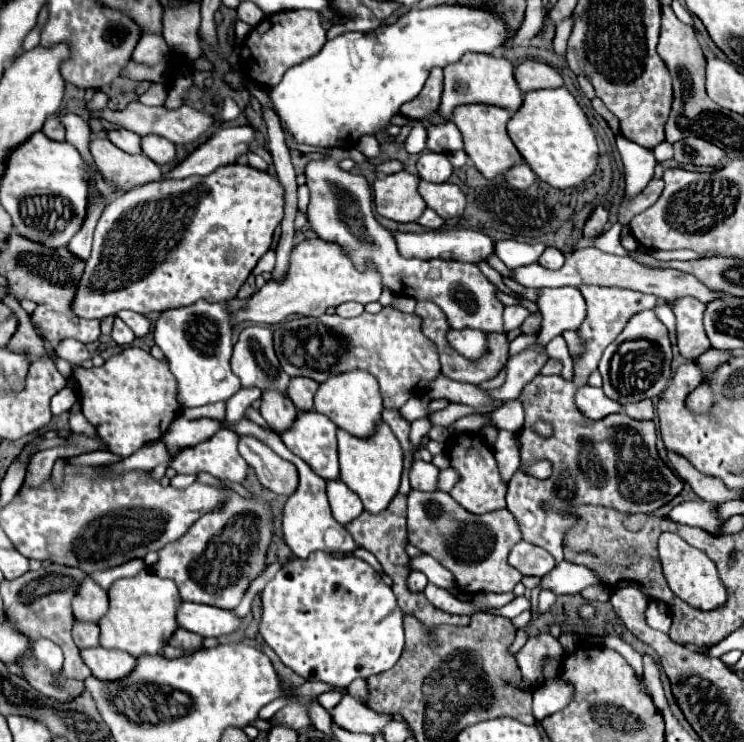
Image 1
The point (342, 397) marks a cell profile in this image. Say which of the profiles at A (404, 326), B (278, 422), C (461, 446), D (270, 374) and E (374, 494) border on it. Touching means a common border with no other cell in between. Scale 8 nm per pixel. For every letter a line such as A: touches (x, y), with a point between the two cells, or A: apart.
A: touches (367, 372)
B: apart
C: apart
D: apart
E: touches (359, 436)

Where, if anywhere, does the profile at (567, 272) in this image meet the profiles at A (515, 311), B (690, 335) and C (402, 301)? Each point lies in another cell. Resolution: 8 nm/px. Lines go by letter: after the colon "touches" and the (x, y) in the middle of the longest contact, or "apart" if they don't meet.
A: apart
B: touches (691, 297)
C: apart

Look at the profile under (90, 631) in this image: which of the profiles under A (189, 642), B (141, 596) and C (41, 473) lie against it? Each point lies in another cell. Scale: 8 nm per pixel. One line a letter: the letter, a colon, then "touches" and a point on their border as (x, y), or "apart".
A: apart
B: touches (99, 634)
C: apart

